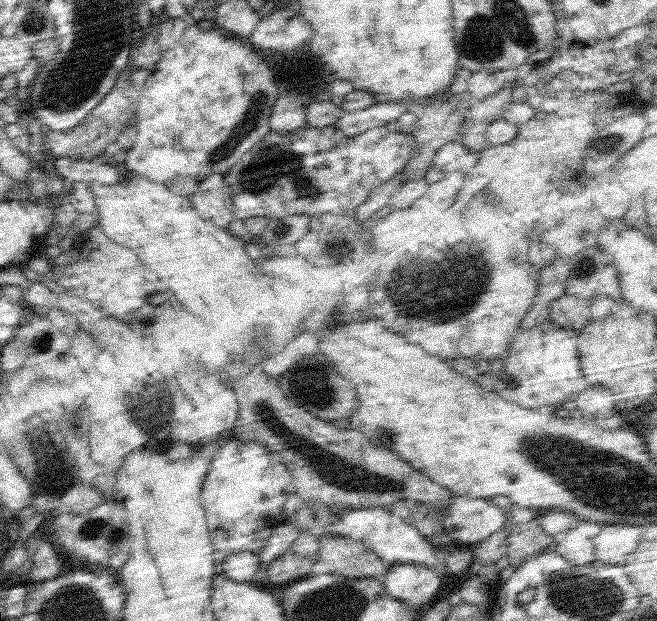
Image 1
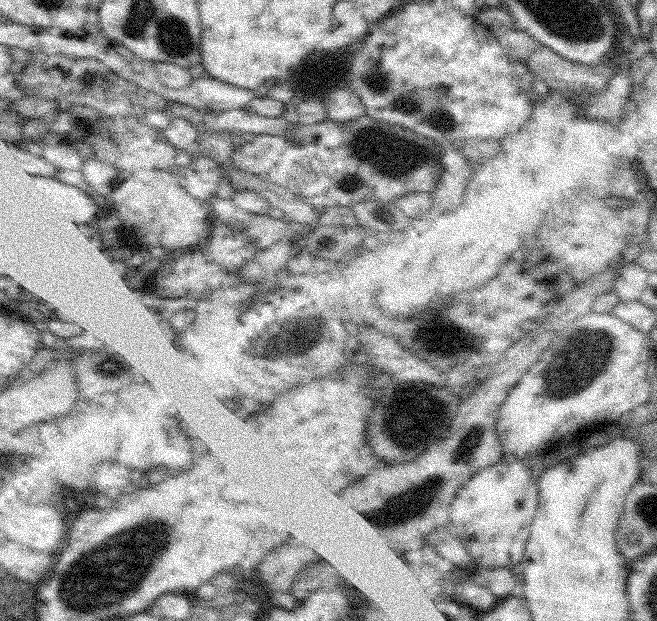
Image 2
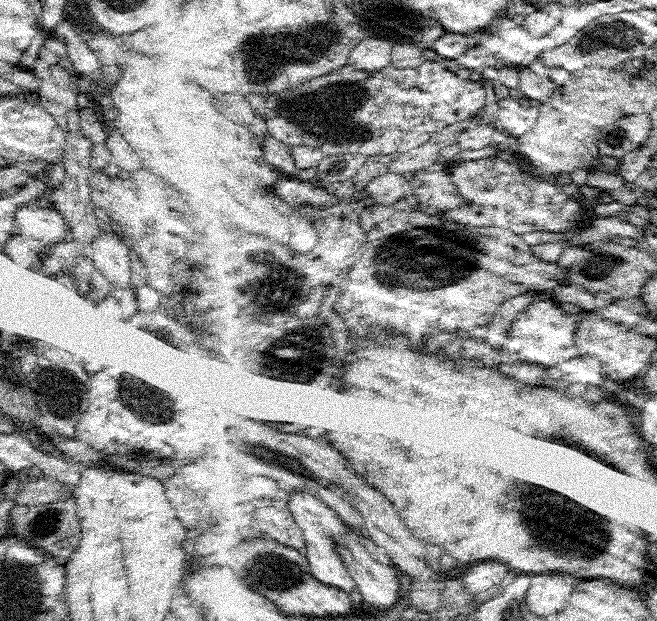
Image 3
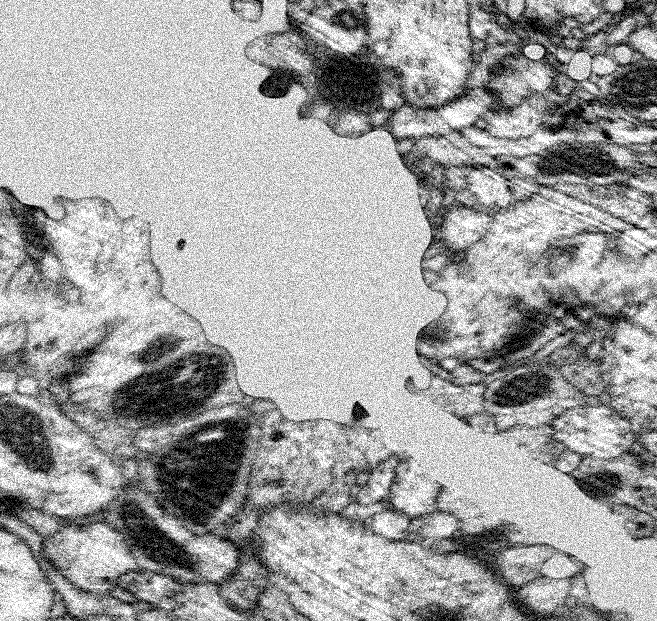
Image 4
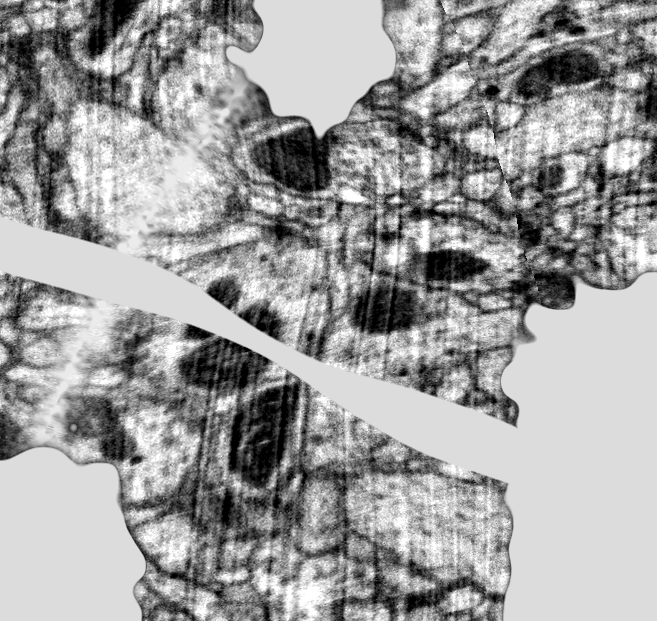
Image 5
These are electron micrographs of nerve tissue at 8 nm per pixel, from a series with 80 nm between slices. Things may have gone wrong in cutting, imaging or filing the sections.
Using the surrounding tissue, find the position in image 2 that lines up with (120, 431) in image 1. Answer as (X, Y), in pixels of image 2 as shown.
(614, 378)

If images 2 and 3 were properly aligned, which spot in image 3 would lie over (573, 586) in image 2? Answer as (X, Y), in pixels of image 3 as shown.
(121, 568)

